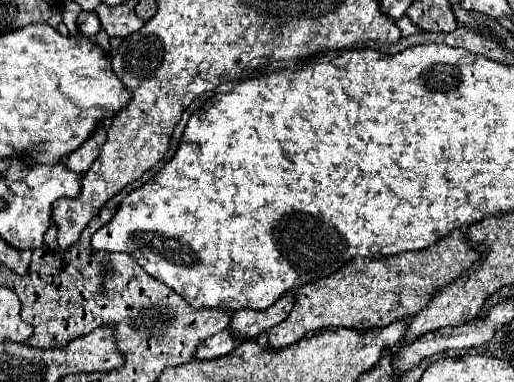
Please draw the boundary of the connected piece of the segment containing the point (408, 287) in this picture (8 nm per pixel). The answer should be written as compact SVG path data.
M457 229L425 251L397 253L381 259L351 259L333 275L297 289L297 301L289 317L269 329L267 345L273 349L285 347L299 341L307 331L321 327L379 329L395 319L417 315L429 305L433 293L453 283L479 257L481 253L469 245L467 235Z

